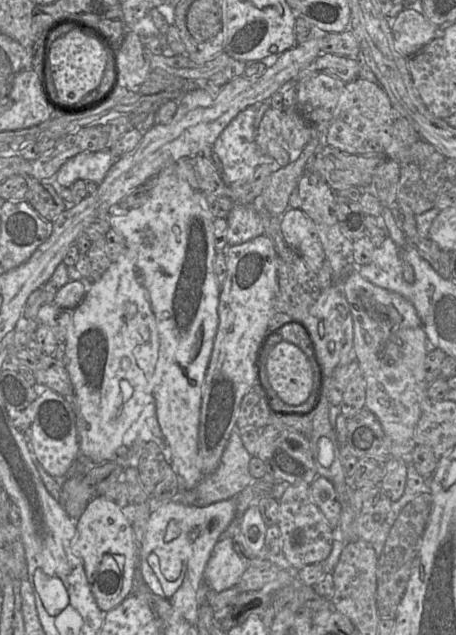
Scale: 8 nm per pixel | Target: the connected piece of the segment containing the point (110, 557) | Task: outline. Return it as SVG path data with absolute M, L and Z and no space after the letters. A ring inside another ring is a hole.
M95 496L75 520L75 525L75 551L83 562L91 592L99 609L110 611L133 594L133 576L138 568L138 557L132 524L114 500Z

